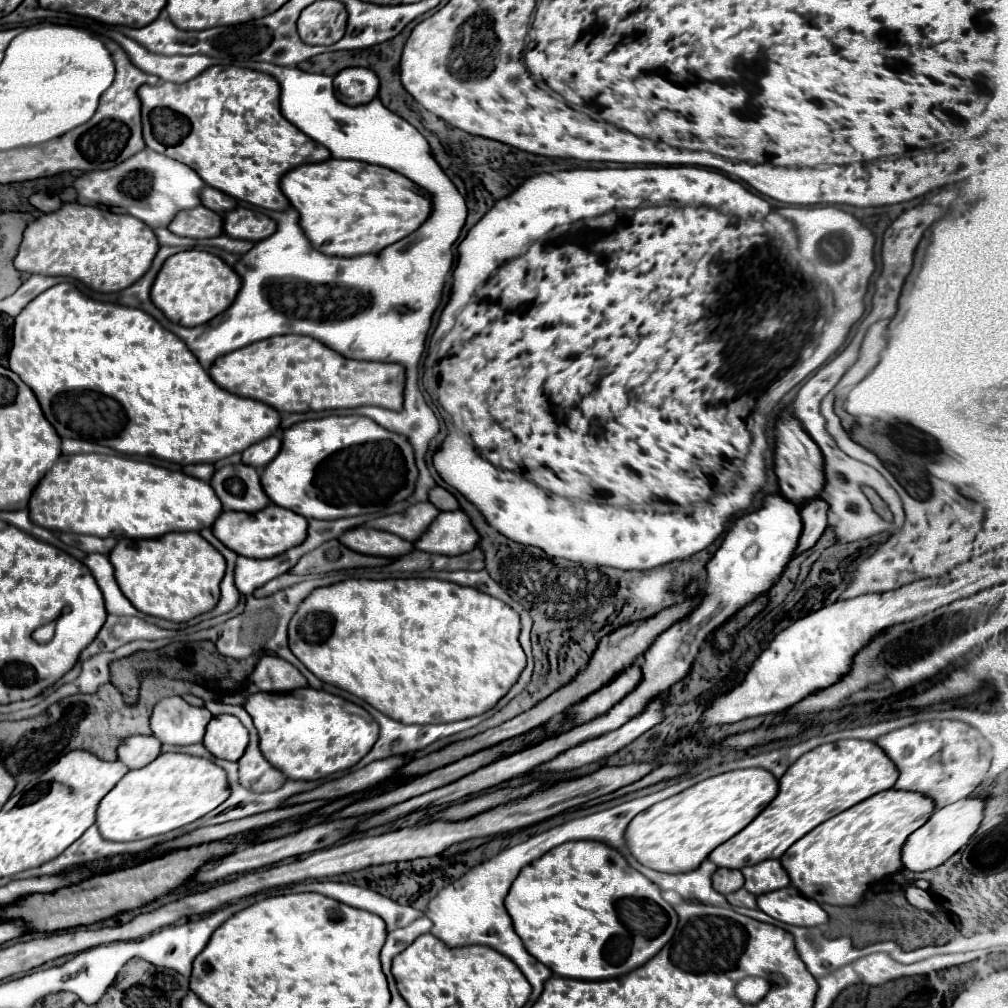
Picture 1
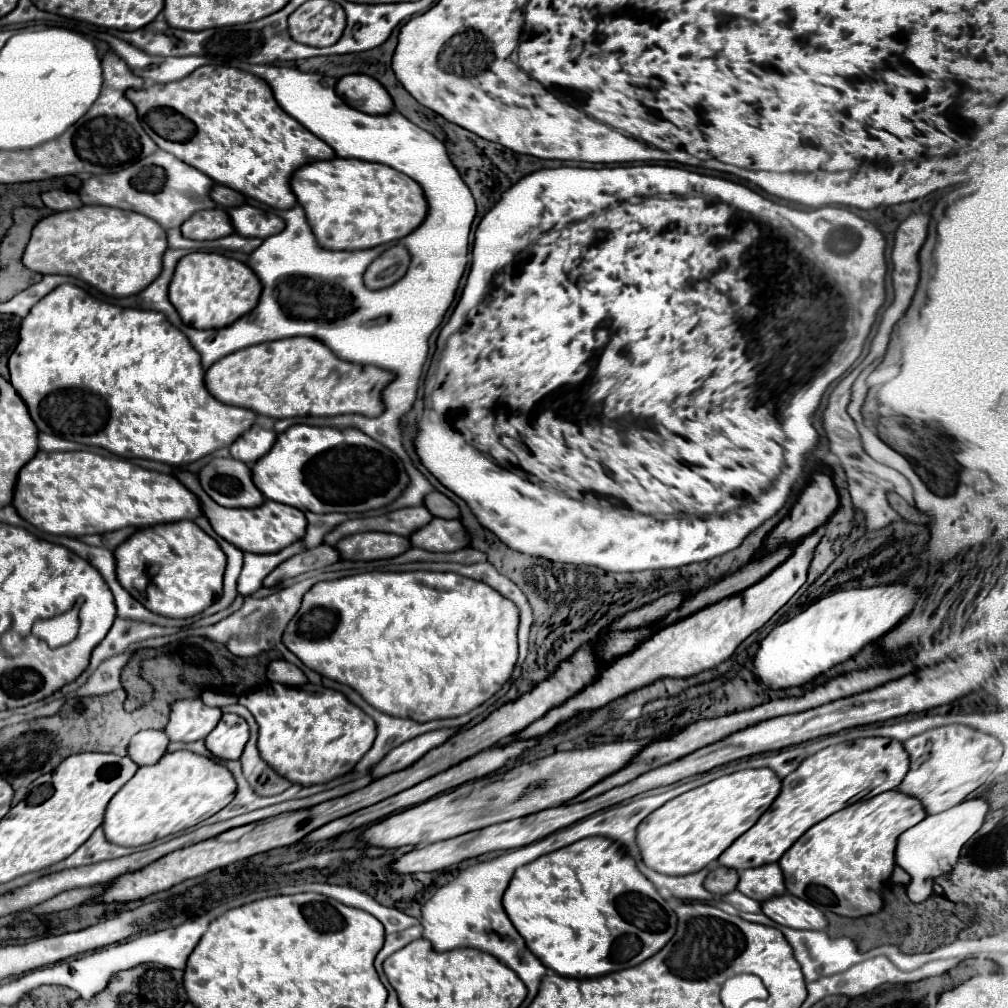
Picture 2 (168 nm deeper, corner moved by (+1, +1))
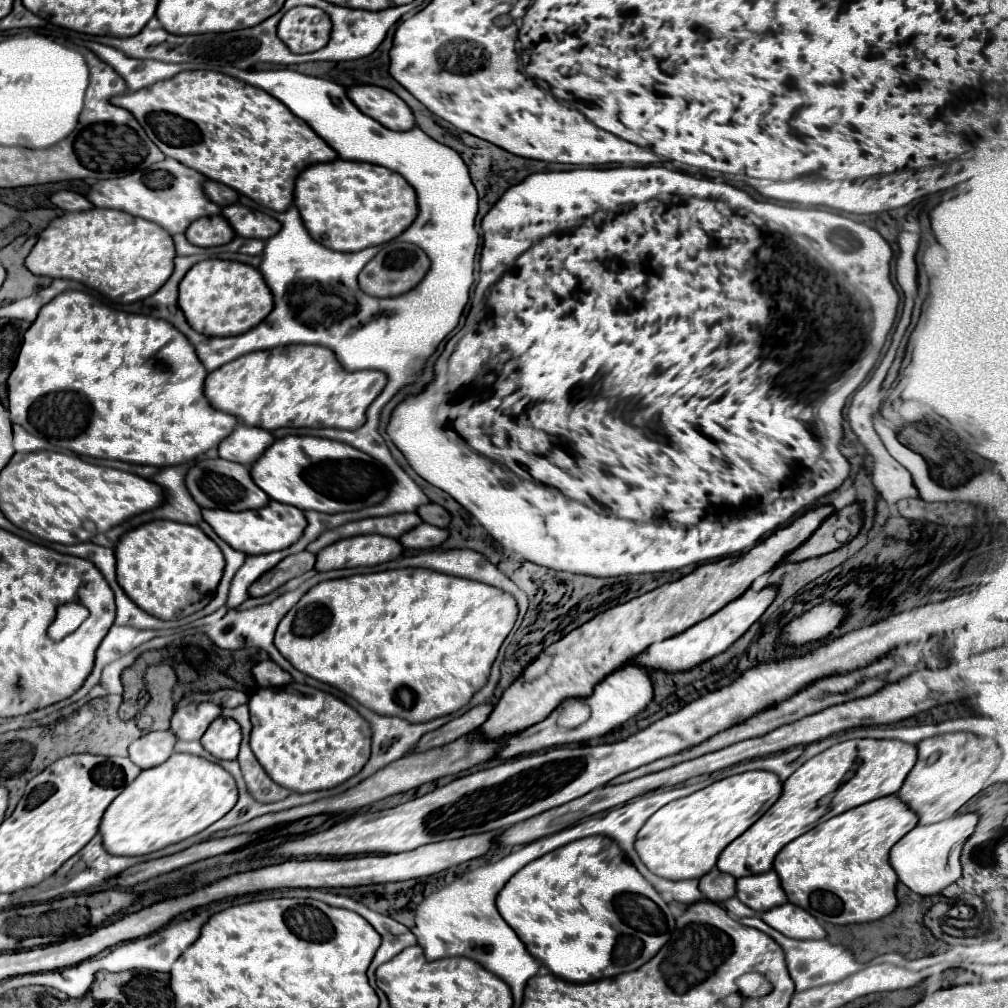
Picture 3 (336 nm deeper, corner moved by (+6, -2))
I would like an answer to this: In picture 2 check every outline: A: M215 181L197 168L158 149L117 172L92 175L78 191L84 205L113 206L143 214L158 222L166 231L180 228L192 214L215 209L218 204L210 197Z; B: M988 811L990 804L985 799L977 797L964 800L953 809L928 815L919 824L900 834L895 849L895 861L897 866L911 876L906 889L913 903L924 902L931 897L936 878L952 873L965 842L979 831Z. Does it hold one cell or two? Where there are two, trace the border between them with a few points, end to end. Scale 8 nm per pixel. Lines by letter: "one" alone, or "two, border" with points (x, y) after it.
A: one
B: one

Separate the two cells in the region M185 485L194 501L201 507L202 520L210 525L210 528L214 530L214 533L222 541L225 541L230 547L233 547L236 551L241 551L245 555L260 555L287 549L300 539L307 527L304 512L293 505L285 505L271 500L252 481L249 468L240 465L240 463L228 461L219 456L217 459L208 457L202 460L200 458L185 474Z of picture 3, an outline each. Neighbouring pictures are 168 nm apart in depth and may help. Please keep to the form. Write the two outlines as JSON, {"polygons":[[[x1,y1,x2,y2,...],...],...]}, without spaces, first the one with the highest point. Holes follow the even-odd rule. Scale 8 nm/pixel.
{"polygons":[[[219,456,217,459,209,457,203,460,198,459,198,462,195,462,185,474,185,485,194,501,201,508,218,508,230,511,253,510,264,507,271,500,252,481,249,468]],[[270,500,260,509,230,511,218,508,201,508,202,520,226,544,245,555,260,555,287,549,295,544,307,527,304,512,293,505]]]}

